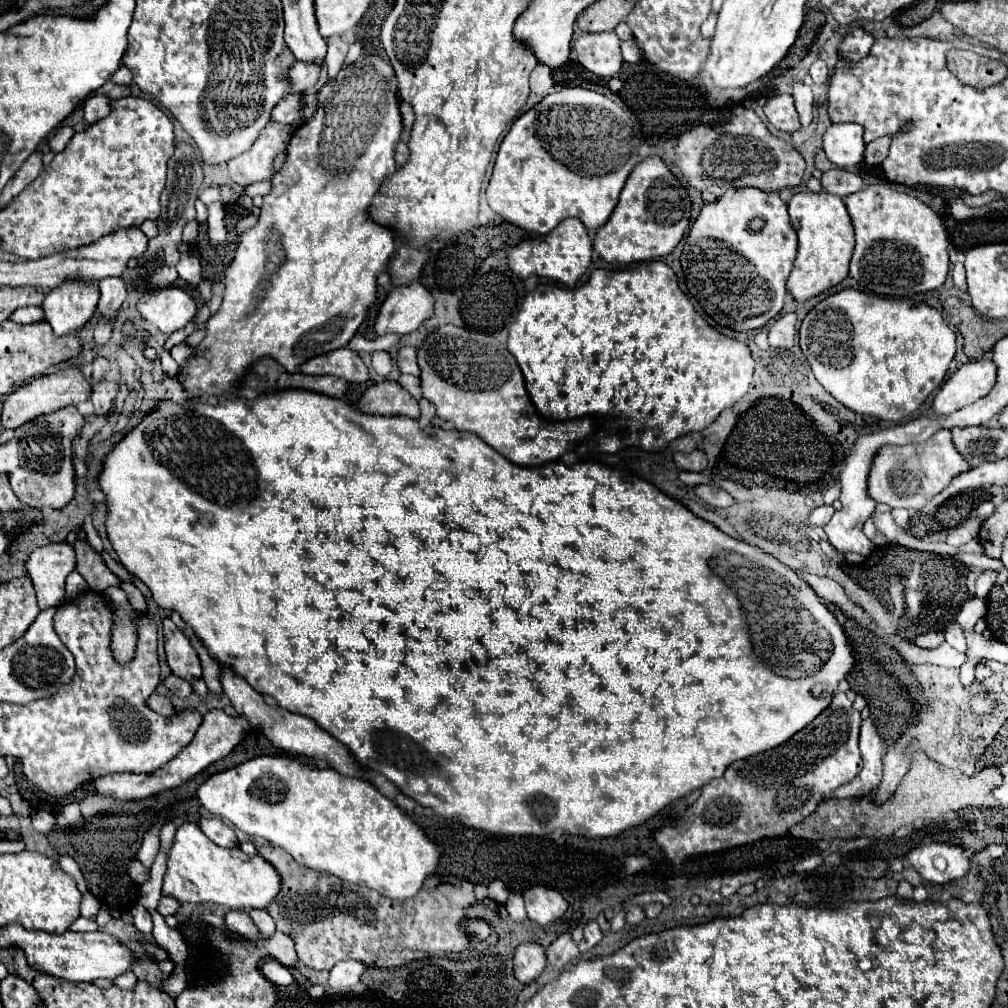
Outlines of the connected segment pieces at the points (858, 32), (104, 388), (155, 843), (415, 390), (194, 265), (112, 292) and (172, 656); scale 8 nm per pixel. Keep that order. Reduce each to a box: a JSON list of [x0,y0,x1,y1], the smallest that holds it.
[[838,28,874,62],[92,380,118,414],[138,834,160,868],[398,374,422,400],[178,254,202,284],[98,278,126,318],[164,624,202,684]]

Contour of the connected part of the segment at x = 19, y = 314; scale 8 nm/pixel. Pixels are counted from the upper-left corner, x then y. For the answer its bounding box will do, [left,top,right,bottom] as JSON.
[12,306,44,324]

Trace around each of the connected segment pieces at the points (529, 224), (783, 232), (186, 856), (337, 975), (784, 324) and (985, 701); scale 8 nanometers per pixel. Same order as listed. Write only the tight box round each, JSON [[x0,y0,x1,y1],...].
[[486,88,642,234],[682,188,796,330],[162,822,282,910],[328,960,368,988],[768,314,796,348],[972,696,994,716]]

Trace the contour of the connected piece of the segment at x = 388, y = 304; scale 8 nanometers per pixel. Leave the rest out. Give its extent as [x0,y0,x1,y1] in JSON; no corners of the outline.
[374,282,434,334]

